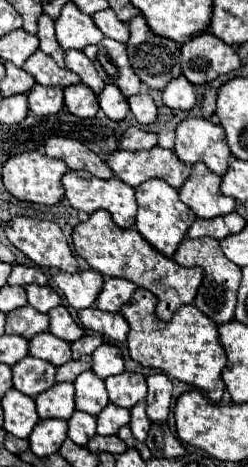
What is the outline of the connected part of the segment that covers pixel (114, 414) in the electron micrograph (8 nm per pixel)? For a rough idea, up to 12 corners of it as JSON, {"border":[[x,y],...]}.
{"border":[[109,403],[97,415],[99,435],[117,435],[129,411]]}

